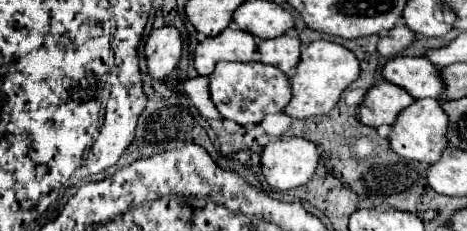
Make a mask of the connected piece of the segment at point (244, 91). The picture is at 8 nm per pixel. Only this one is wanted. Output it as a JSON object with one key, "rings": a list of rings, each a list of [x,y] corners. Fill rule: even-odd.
{"rings":[[[261,61],[249,63],[217,63],[213,75],[209,75],[211,99],[217,105],[223,119],[235,121],[239,125],[259,123],[269,113],[283,113],[287,103],[291,101],[291,85],[289,77],[273,65],[265,65]]]}

